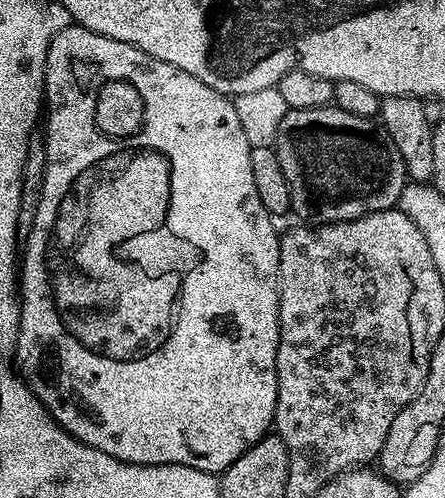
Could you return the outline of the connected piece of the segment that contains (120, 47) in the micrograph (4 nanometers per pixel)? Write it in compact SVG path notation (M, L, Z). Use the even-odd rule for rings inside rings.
M77 24L63 25L50 41L46 53L46 84L44 87L44 137L46 139L46 171L44 172L43 190L39 194L39 207L36 208L35 223L32 224L31 235L24 243L24 253L20 258L20 301L22 315L18 329L18 349L16 351L17 369L22 381L44 404L47 414L64 427L77 442L88 444L100 452L108 452L108 456L116 456L116 460L141 466L159 466L160 464L180 464L187 470L203 470L218 476L227 470L234 461L252 444L271 433L274 425L274 409L278 395L278 373L276 372L276 352L278 351L278 240L279 231L274 231L275 219L260 204L260 195L256 192L256 183L252 180L252 156L250 144L245 139L234 102L216 88L208 88L204 80L196 80L196 76L188 76L188 72L180 72L180 68L172 68L164 60L156 60L148 56L138 46L124 44L120 40L112 40L108 36L100 36L88 28Z

